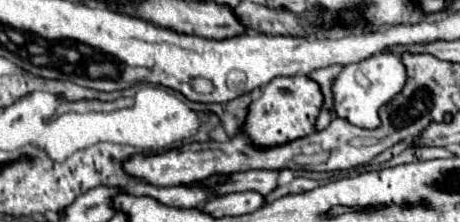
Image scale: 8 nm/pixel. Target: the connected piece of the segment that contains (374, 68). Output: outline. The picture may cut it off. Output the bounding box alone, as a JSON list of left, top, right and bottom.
[332,53,408,129]

